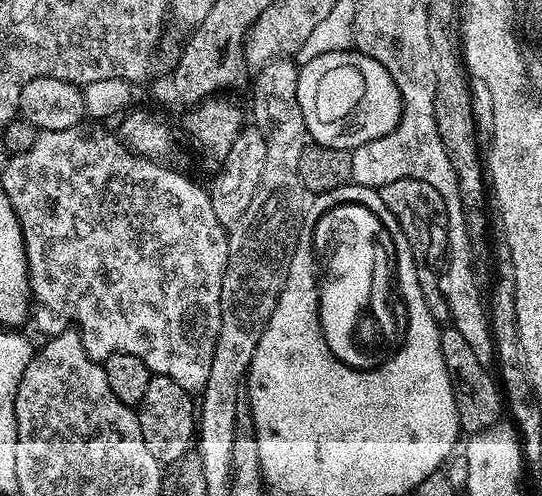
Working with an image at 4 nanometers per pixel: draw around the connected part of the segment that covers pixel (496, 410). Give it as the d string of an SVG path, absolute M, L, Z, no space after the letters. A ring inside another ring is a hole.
M447 327L442 330L441 355L445 359L445 367L449 371L451 385L455 388L455 402L457 403L457 415L459 416L459 428L464 434L470 435L480 433L489 427L500 424L499 417L505 413L505 397L501 392L501 385L498 380L491 378L491 369L477 359L473 347L461 331L454 327Z

